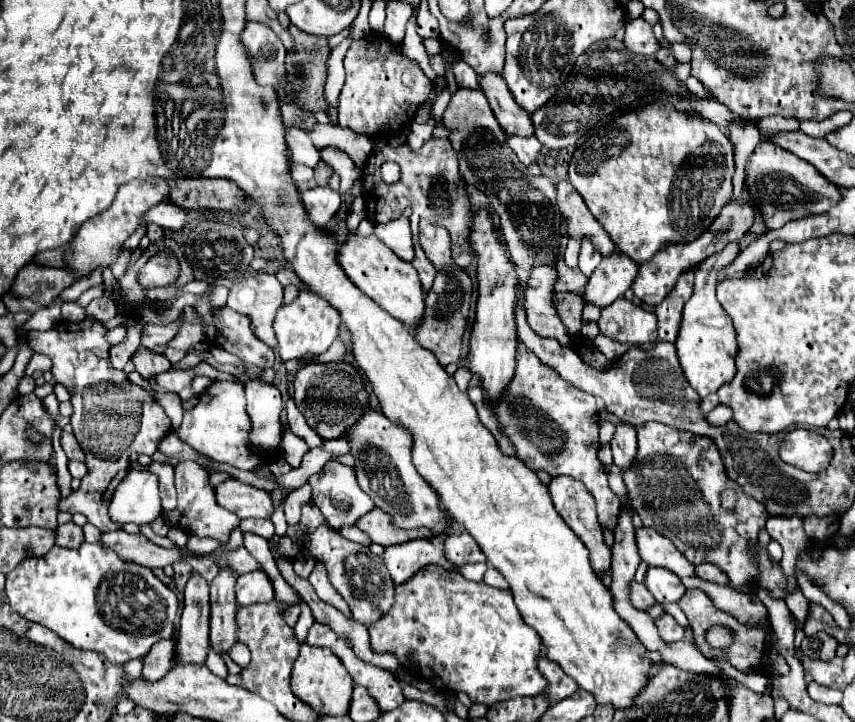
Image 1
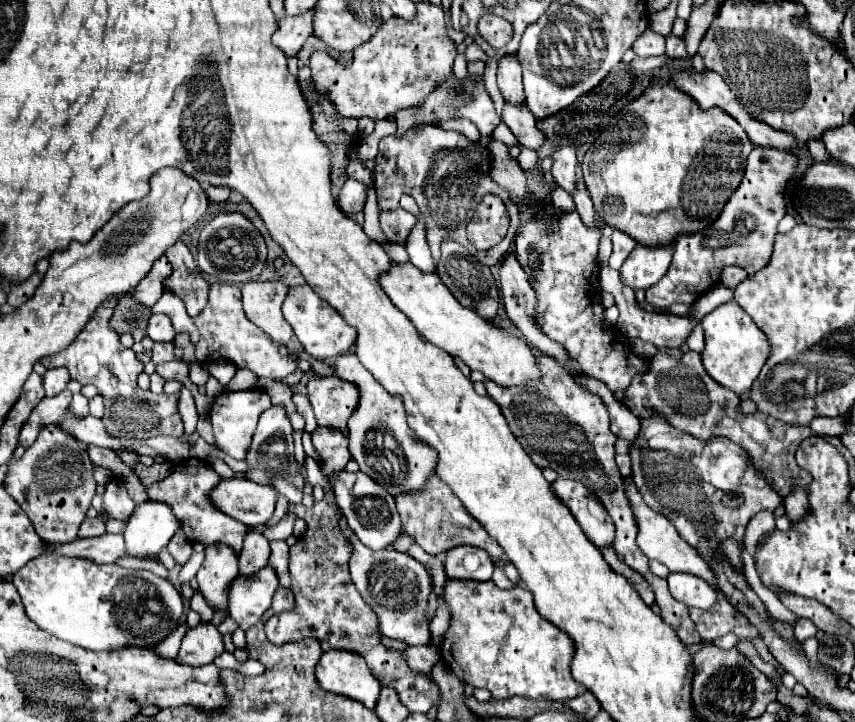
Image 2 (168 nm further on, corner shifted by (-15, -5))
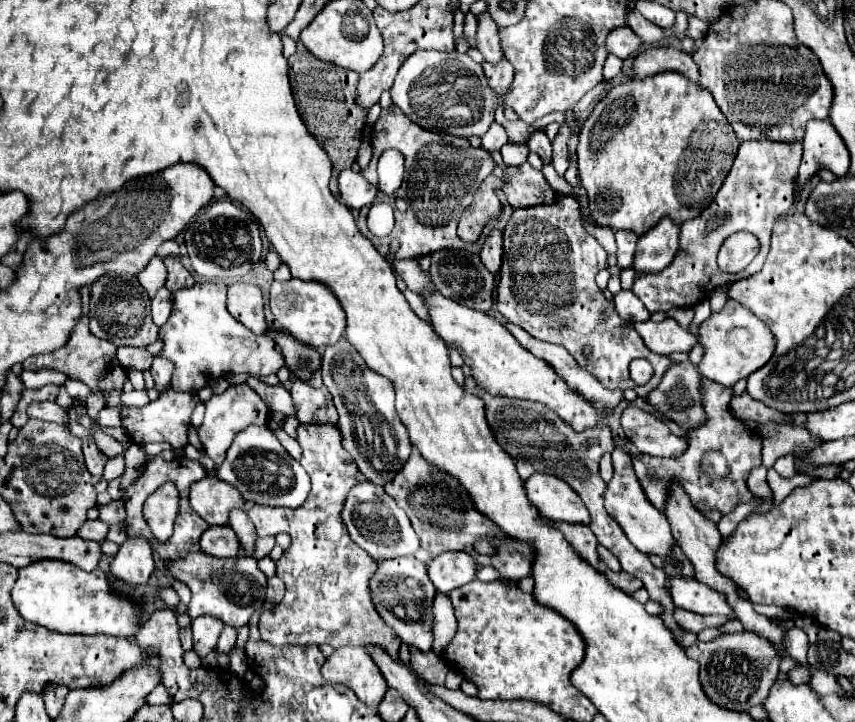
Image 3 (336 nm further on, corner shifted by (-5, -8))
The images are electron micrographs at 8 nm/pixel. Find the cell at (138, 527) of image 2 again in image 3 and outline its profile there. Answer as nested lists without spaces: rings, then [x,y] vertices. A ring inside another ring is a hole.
[[[128,538],[120,544],[118,554],[110,564],[110,572],[114,578],[120,578],[132,586],[142,586],[148,582],[154,570],[152,548],[146,538]]]

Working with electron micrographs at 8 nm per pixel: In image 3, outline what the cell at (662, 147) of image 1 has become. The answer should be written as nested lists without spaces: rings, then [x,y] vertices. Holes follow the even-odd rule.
[[[666,70],[666,72],[660,72],[656,76],[648,76],[644,80],[630,80],[630,82],[624,82],[624,84],[616,84],[612,86],[606,96],[602,100],[596,102],[594,110],[590,112],[590,116],[586,118],[586,122],[582,124],[582,130],[580,130],[580,142],[578,142],[578,148],[576,148],[576,156],[578,156],[578,170],[580,170],[580,178],[582,178],[582,186],[586,188],[588,192],[588,198],[590,198],[590,212],[592,212],[592,218],[602,224],[602,226],[610,226],[614,230],[632,230],[632,232],[638,232],[638,234],[644,234],[648,232],[650,228],[654,228],[660,218],[664,218],[666,214],[682,224],[694,216],[698,216],[704,208],[710,206],[710,202],[714,200],[716,192],[720,190],[724,178],[728,176],[730,168],[732,168],[732,162],[734,162],[734,156],[738,152],[738,146],[740,146],[740,140],[738,136],[734,134],[734,130],[730,128],[726,116],[722,114],[722,110],[716,106],[712,94],[702,88],[700,84],[692,82],[690,78],[682,76],[680,72],[672,72],[672,70]]]

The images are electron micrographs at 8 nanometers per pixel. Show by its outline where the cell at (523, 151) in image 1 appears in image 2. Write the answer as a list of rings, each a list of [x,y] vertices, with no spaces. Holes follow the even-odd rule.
[[[504,105],[502,121],[510,127],[514,137],[528,149],[540,151],[546,143],[546,135],[536,127],[536,119],[532,117],[530,109],[524,105],[524,109],[516,109],[516,105]]]

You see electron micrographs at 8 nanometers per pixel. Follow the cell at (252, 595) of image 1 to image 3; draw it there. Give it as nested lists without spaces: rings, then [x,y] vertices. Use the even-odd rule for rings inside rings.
[[[198,550],[188,552],[184,558],[168,560],[166,570],[178,582],[186,584],[192,590],[192,600],[188,604],[190,618],[210,614],[218,616],[228,626],[240,628],[250,620],[254,610],[262,608],[262,600],[266,600],[266,576],[260,572],[256,560],[250,556],[216,558]]]

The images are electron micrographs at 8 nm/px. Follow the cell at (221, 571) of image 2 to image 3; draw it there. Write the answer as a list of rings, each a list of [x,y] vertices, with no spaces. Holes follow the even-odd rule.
[[[228,524],[210,526],[200,538],[200,546],[212,556],[236,556],[240,552],[240,540]]]

